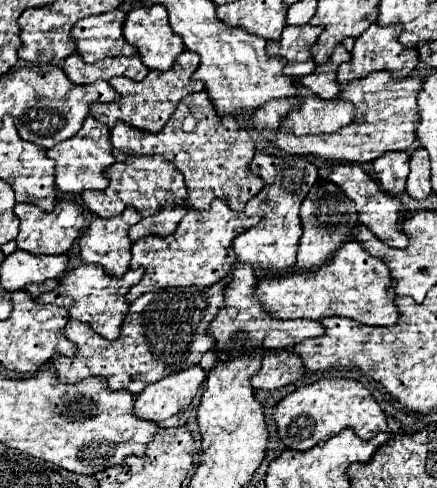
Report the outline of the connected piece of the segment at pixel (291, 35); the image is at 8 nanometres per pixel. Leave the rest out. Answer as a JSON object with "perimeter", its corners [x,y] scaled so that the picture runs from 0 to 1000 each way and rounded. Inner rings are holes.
{"perimeter":[[[693,51],[693,55],[652,55],[648,59],[648,84],[634,88],[611,88],[611,105],[620,117],[643,117],[657,125],[657,154],[670,158],[689,158],[712,150],[716,141],[716,117],[712,117],[712,92],[725,88],[730,72],[735,72],[739,55],[716,55],[716,51]],[[670,133],[680,133],[684,141],[675,145]]]}

